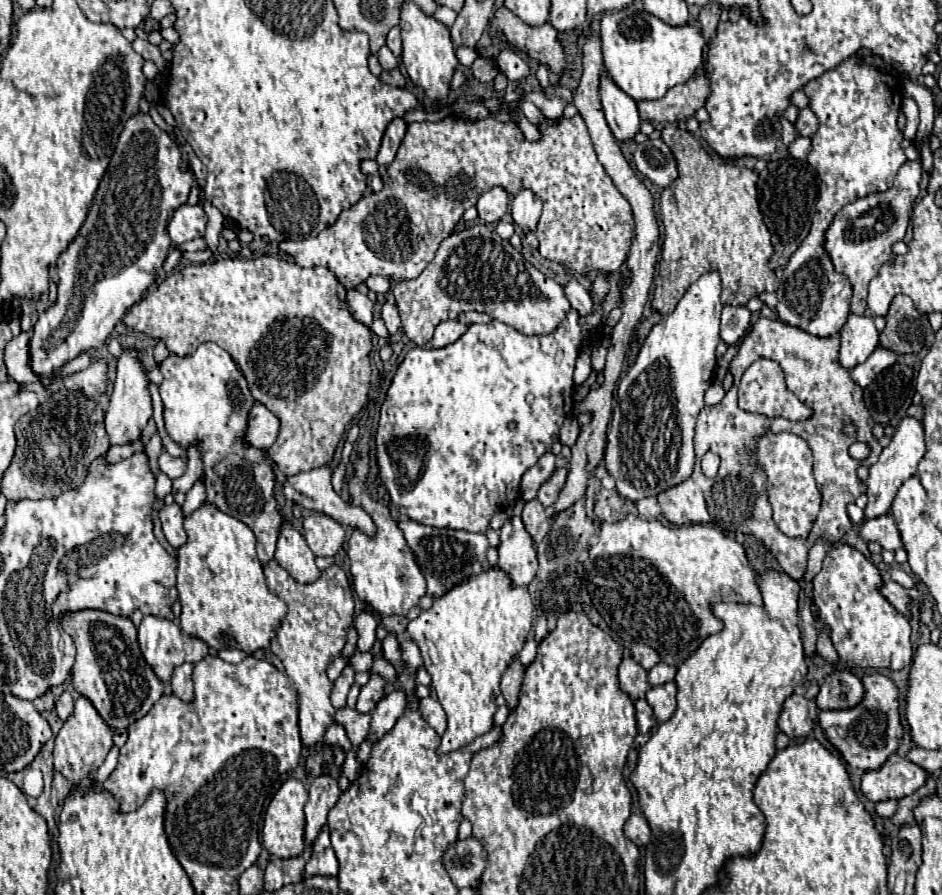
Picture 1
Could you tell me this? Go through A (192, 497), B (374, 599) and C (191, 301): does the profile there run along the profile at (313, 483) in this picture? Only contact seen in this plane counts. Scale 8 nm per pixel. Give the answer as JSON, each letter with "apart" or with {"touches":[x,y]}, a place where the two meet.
{"A":"apart","B":{"touches":[369,516]},"C":{"touches":[308,470]}}

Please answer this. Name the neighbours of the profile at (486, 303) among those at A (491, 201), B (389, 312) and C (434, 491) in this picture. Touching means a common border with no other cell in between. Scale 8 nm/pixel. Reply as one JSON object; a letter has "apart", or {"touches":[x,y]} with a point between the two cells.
{"A":{"touches":[485,223]},"B":{"touches":[399,317]},"C":{"touches":[547,333]}}

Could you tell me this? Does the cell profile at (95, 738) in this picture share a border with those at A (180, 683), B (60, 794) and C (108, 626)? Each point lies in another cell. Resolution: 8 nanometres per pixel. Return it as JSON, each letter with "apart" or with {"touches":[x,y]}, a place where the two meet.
{"A":"apart","B":{"touches":[64,776]},"C":{"touches":[97,711]}}

